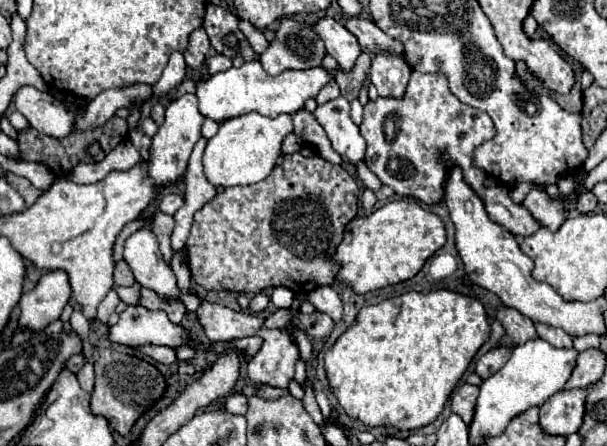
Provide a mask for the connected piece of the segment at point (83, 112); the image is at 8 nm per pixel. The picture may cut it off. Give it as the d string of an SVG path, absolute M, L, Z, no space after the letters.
M130 85L130 87L124 87L124 89L108 89L108 91L102 91L96 99L90 99L86 103L86 107L68 107L64 105L60 99L56 99L54 95L50 93L44 93L44 91L38 91L34 87L22 87L18 89L16 93L16 109L30 121L30 125L48 135L48 137L56 137L56 139L62 139L64 135L70 135L74 129L76 131L92 131L100 125L104 125L114 113L116 109L120 107L128 107L132 101L144 101L144 99L150 99L152 95L152 87L150 85Z

